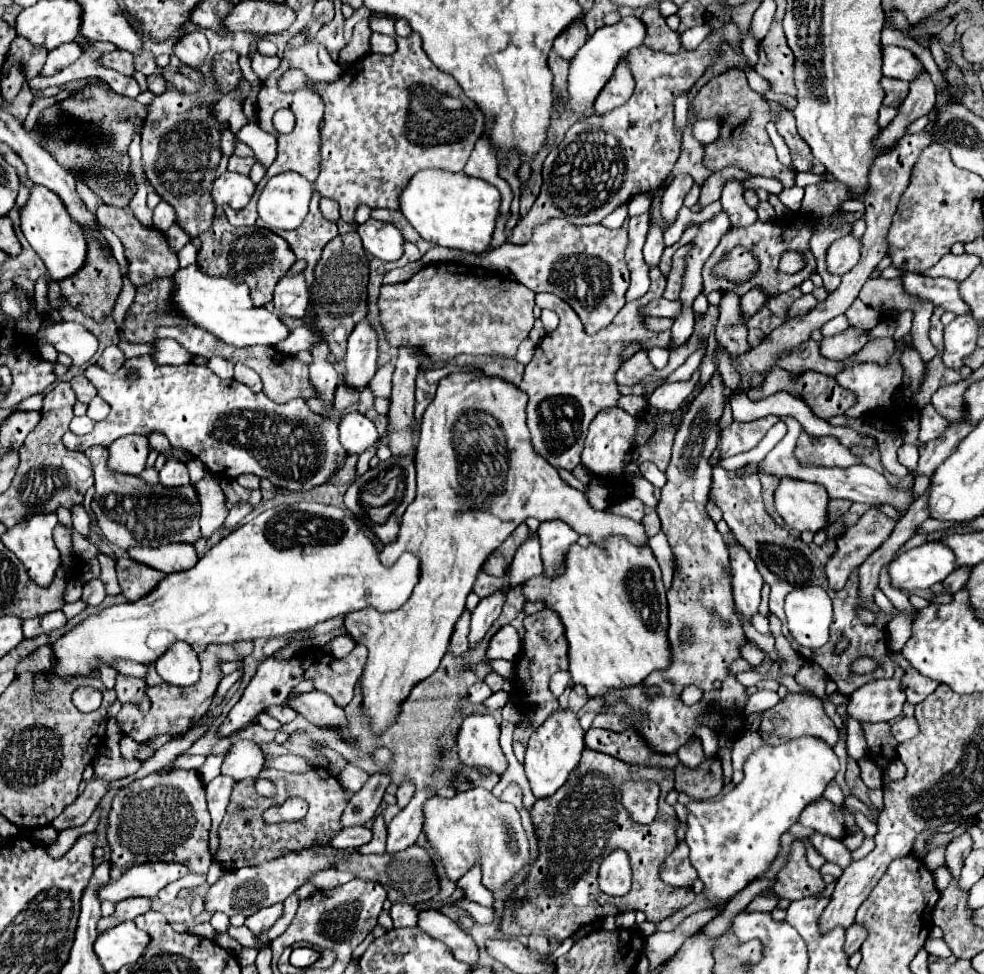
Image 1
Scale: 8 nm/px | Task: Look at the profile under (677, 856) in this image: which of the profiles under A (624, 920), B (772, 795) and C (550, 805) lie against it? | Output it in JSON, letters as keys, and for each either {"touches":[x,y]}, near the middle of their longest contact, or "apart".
{"A":"apart","B":{"touches":[690,860]},"C":{"touches":[661,879]}}

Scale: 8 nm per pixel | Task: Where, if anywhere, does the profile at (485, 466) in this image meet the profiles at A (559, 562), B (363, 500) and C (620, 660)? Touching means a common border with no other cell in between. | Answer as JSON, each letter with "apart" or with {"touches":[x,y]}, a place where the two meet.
{"A":{"touches":[563,522]},"B":{"touches":[409,503]},"C":{"touches":[619,537]}}

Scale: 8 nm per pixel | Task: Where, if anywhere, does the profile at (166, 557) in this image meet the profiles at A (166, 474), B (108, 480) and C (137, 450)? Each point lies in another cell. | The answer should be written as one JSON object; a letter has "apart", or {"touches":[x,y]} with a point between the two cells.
{"A":"apart","B":{"touches":[159,546]},"C":"apart"}

